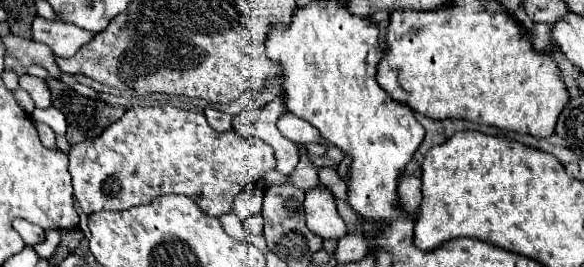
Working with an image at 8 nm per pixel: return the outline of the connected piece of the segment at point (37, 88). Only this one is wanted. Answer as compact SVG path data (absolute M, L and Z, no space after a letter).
M21 75L19 85L31 95L31 99L35 101L37 107L49 107L51 105L51 99L49 99L51 93L49 93L43 79L37 79L37 77L31 77L31 75Z

